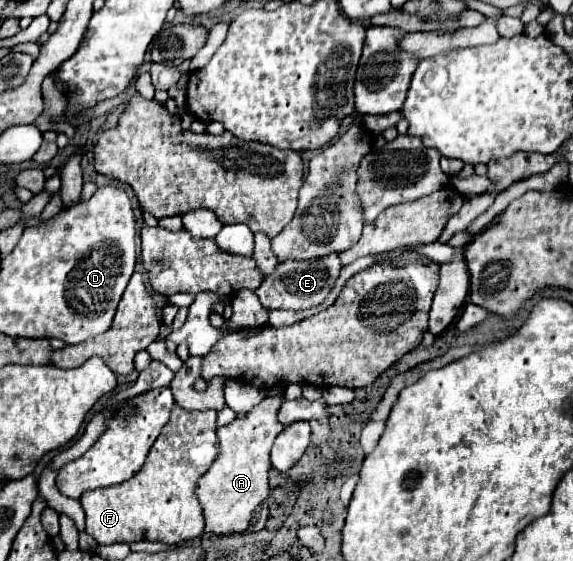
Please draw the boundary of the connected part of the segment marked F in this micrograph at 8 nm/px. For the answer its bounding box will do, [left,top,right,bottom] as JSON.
[81,407,219,545]

